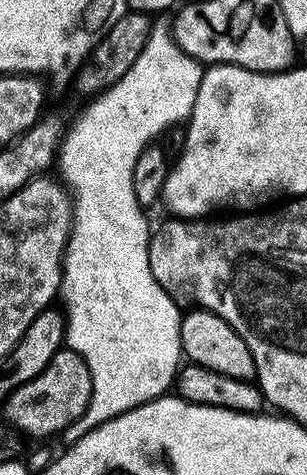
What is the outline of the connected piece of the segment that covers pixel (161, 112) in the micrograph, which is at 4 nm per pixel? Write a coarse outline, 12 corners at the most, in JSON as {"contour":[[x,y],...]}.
{"contour":[[157,19],[67,129],[59,299],[98,426],[169,395],[182,308],[150,270],[138,158],[204,73]]}

